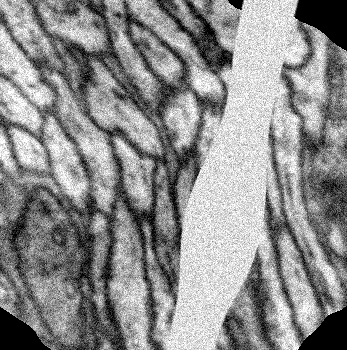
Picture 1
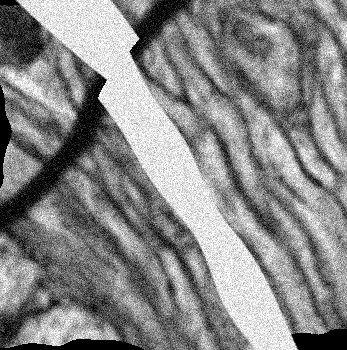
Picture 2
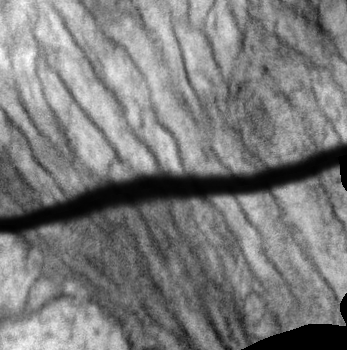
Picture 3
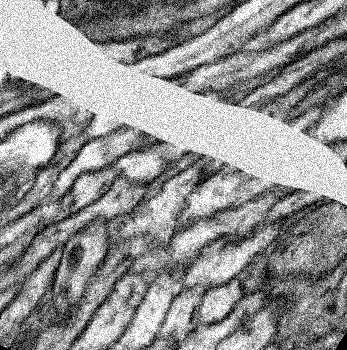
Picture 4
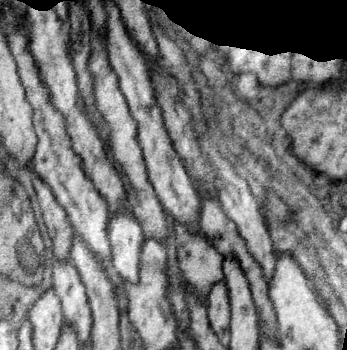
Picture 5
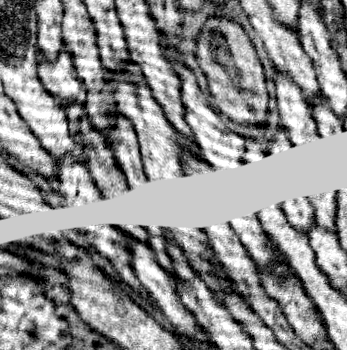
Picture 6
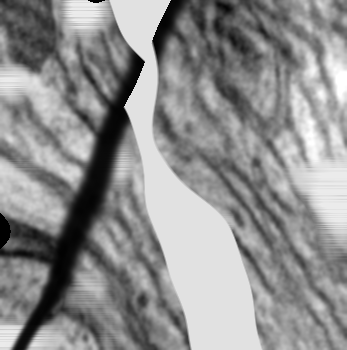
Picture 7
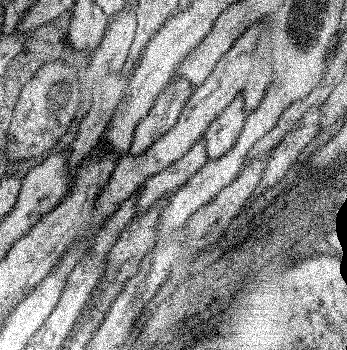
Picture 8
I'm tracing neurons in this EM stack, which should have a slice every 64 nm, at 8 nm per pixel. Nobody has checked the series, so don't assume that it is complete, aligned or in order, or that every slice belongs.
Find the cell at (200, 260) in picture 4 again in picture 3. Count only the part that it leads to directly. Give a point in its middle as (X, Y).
(202, 71)

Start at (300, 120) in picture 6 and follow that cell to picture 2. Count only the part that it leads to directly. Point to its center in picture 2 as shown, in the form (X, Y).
(334, 150)

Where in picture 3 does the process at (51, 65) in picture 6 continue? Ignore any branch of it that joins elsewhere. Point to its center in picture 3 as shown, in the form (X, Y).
(93, 151)

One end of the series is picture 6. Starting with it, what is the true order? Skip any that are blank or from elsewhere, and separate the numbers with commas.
6, 7, 2, 8, 3, 5, 1, 4

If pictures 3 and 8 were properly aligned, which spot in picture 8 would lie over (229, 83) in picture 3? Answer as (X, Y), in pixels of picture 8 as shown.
(79, 79)

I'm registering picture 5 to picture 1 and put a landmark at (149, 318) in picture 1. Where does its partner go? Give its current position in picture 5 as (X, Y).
(51, 95)

